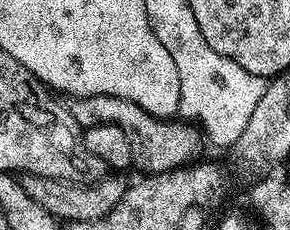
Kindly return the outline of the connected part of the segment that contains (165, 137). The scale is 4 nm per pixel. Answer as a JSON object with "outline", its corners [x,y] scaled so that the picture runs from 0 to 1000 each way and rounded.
{"outline":[[[307,413],[259,422],[238,470],[252,517],[276,565],[338,543],[403,543],[441,609],[455,722],[493,761],[566,752],[576,739],[614,735],[621,722],[669,704],[690,678],[700,596],[690,565],[655,530],[610,517],[528,509],[476,465],[466,448],[414,417]]]}

